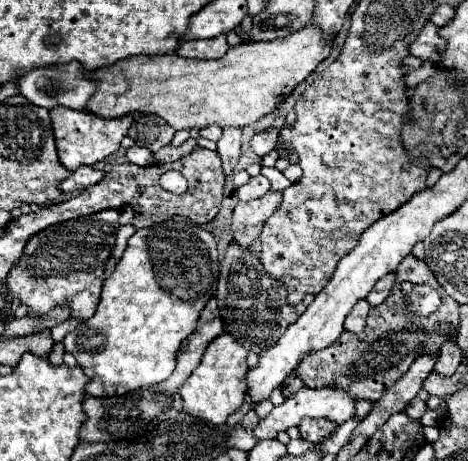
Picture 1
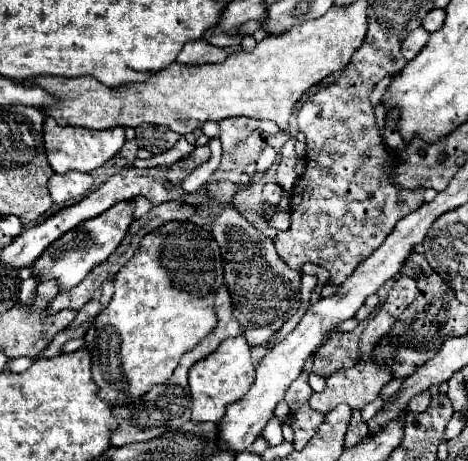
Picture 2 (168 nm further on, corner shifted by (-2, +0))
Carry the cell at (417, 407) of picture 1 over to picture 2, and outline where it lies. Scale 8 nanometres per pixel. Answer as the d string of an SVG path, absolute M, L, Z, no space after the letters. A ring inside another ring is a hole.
M423 390L423 394L417 394L409 402L409 410L411 412L425 412L429 408L429 400L431 400L431 392L429 390Z

